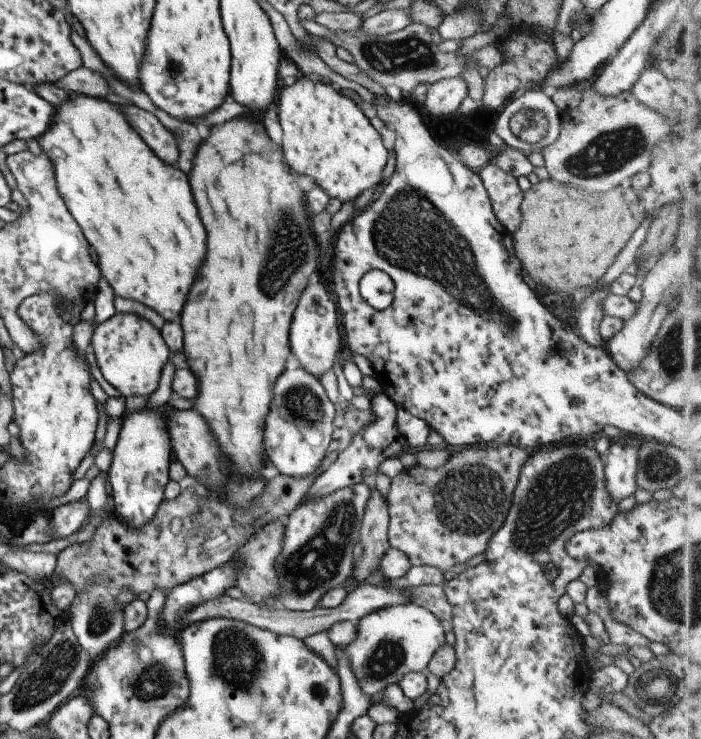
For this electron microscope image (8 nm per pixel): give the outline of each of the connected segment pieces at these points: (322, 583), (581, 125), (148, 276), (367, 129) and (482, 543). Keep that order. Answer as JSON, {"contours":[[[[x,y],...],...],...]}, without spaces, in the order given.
{"contours":[[[[367,481],[339,488],[323,498],[303,498],[285,519],[281,552],[275,558],[277,605],[289,611],[310,611],[324,592],[341,587],[352,576],[351,550],[359,541],[364,506],[369,498]]],[[[590,88],[582,93],[579,104],[567,110],[563,120],[561,119],[557,140],[545,146],[540,152],[549,179],[578,188],[583,192],[607,192],[637,172],[647,171],[651,148],[661,138],[665,139],[672,129],[671,124],[663,120],[663,117],[659,116],[655,110],[637,102],[630,90],[617,96],[601,96]]],[[[69,92],[63,104],[53,106],[53,124],[33,140],[51,162],[57,194],[93,248],[100,277],[105,278],[114,296],[151,308],[164,322],[177,322],[205,256],[205,228],[197,216],[185,174],[163,164],[127,124],[120,106],[100,97]]],[[[305,74],[284,86],[278,98],[276,115],[283,132],[281,152],[291,170],[312,178],[327,196],[337,198],[341,204],[367,188],[378,190],[388,145],[351,98],[339,94],[336,86]]],[[[481,444],[452,451],[449,460],[435,470],[427,470],[417,464],[404,468],[400,474],[390,478],[386,494],[389,547],[403,552],[411,565],[435,566],[442,573],[483,553],[488,540],[505,520],[519,470],[527,457],[525,449],[519,446]]]]}

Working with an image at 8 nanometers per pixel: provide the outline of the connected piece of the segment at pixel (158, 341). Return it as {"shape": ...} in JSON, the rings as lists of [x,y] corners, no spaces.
{"shape":[[[114,313],[96,325],[90,336],[95,364],[105,381],[121,396],[147,396],[156,391],[170,352],[161,338],[160,330],[136,314]]]}

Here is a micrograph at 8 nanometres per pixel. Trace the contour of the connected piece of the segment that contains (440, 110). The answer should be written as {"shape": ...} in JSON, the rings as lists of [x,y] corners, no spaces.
{"shape":[[[461,78],[439,79],[426,86],[422,101],[428,116],[441,116],[455,112],[459,103],[467,95],[467,85]]]}

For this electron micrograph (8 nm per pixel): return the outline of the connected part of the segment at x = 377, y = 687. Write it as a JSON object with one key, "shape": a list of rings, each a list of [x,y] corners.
{"shape":[[[411,603],[379,608],[379,610],[361,616],[354,624],[357,628],[355,638],[342,648],[342,651],[347,654],[349,668],[355,676],[357,686],[359,686],[361,692],[373,696],[373,694],[383,691],[389,684],[397,684],[405,676],[405,673],[422,673],[431,656],[435,654],[435,650],[444,642],[445,632],[443,632],[439,622],[440,620],[437,620],[431,612],[427,612],[425,608]]]}

